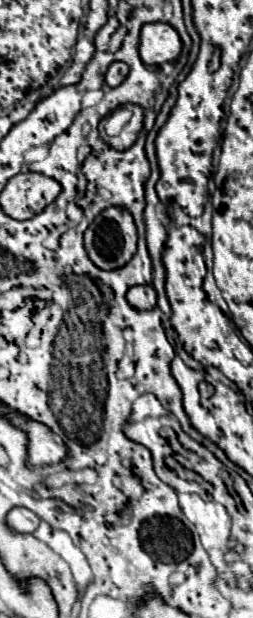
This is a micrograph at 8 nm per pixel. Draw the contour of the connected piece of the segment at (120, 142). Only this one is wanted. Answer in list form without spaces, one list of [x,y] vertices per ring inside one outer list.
[[[126,104],[126,108],[130,108],[134,114],[132,114],[130,122],[122,128],[122,132],[118,136],[108,136],[106,130],[104,130],[104,122],[100,124],[100,136],[102,136],[102,140],[106,144],[110,144],[112,148],[116,148],[116,150],[130,148],[136,142],[136,136],[142,130],[142,124],[144,124],[144,108],[142,106],[138,106],[138,104]]]

